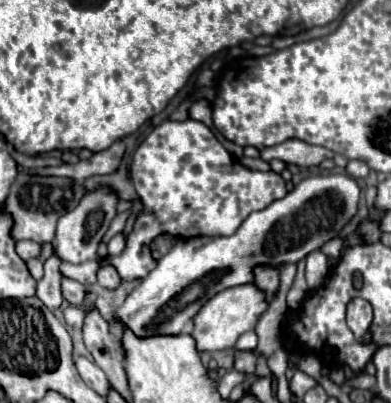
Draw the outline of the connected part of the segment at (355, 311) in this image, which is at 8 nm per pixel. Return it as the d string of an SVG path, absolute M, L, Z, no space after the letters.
M353 299L347 307L347 325L361 341L369 341L369 325L373 319L371 305L363 299Z

